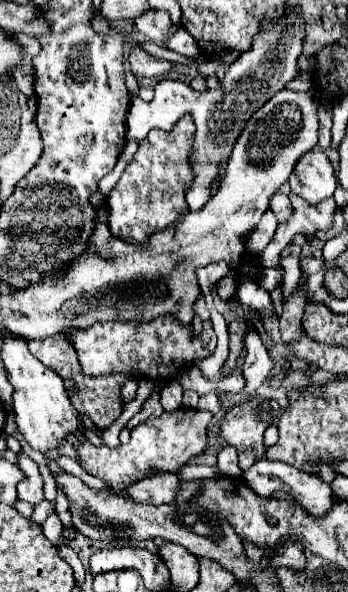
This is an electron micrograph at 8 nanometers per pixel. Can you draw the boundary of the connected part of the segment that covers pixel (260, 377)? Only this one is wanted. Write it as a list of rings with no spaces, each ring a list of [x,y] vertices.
[[[250,327],[244,333],[244,349],[246,349],[246,361],[242,365],[242,373],[246,377],[244,391],[252,395],[262,385],[262,381],[268,377],[272,369],[272,359],[268,355],[268,349],[264,347],[264,341],[260,339],[254,327]]]

